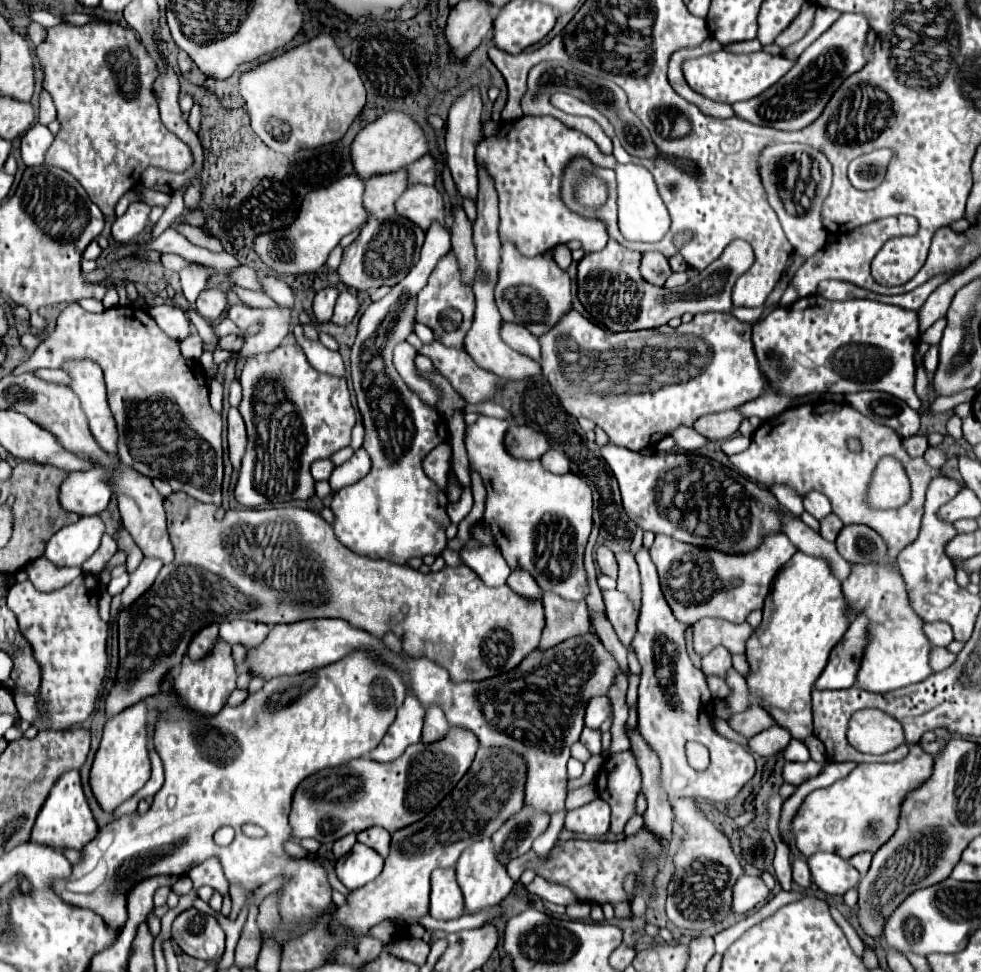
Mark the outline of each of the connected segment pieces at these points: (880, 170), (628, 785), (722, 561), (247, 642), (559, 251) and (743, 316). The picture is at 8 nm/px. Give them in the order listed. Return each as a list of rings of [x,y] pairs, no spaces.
[[[881,148],[881,150],[875,150],[875,152],[855,158],[849,164],[851,184],[859,190],[877,188],[887,174],[887,166],[889,166],[891,158],[893,158],[893,152],[889,148]]]
[[[633,750],[611,754],[595,786],[599,798],[611,806],[611,832],[621,838],[627,820],[635,814],[635,798],[641,790],[641,770]]]
[[[657,534],[651,546],[651,558],[659,572],[663,596],[675,618],[683,624],[695,624],[701,618],[723,618],[733,624],[745,622],[753,610],[763,608],[775,574],[795,552],[797,548],[785,534],[771,534],[761,544],[761,550],[755,550],[751,556],[729,556],[677,542],[663,534]]]
[[[233,620],[233,622],[223,622],[219,626],[219,638],[225,640],[227,644],[235,646],[241,644],[247,650],[257,648],[269,634],[269,626],[261,622],[249,622],[249,620]]]
[[[557,246],[557,248],[555,248],[553,258],[555,258],[557,266],[559,266],[559,268],[563,268],[563,270],[567,270],[567,268],[569,268],[569,264],[571,264],[571,252],[569,252],[565,246]]]
[[[733,308],[731,314],[741,322],[757,322],[763,314],[763,308]]]

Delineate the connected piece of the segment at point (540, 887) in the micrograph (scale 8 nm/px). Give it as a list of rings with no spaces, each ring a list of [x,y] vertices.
[[[535,876],[535,880],[525,886],[525,890],[527,890],[529,894],[537,894],[537,896],[541,896],[543,900],[553,902],[553,904],[569,906],[569,904],[575,904],[575,902],[577,902],[577,896],[575,896],[567,886],[549,882],[549,880],[541,878],[541,876]]]

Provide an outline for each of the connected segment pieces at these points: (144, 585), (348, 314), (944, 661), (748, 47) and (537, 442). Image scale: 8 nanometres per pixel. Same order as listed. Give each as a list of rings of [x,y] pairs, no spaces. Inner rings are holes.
[[[143,558],[139,564],[137,572],[129,574],[129,584],[121,594],[121,604],[123,607],[130,606],[157,578],[159,570],[163,568],[163,562],[157,558]]]
[[[345,290],[337,298],[337,306],[335,306],[335,314],[333,314],[331,322],[339,324],[339,326],[345,326],[345,324],[349,324],[353,320],[353,316],[357,314],[357,310],[359,310],[357,296]]]
[[[937,646],[933,648],[933,652],[931,652],[931,668],[935,672],[941,672],[941,670],[949,668],[953,662],[955,662],[953,652],[949,652],[947,648],[937,648]]]
[[[749,40],[749,42],[735,42],[735,44],[727,44],[723,46],[727,52],[731,54],[753,54],[753,52],[761,52],[763,46],[757,40]]]
[[[511,424],[509,434],[505,436],[505,448],[511,456],[523,460],[537,460],[549,450],[549,440],[545,434],[529,428]]]

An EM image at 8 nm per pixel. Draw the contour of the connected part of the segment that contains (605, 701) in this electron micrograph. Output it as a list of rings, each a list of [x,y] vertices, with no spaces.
[[[609,696],[591,698],[585,712],[585,726],[597,730],[607,718],[613,718],[613,702]]]

